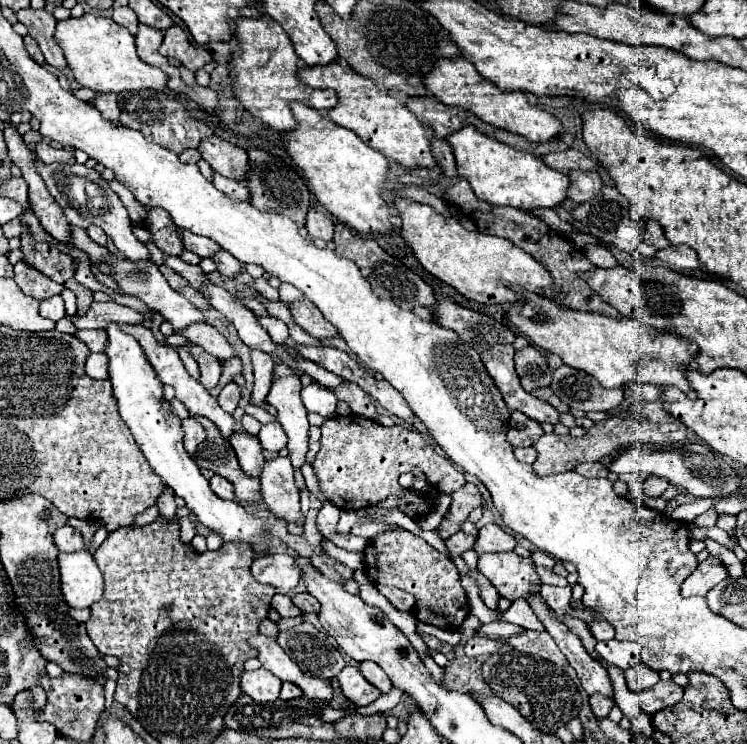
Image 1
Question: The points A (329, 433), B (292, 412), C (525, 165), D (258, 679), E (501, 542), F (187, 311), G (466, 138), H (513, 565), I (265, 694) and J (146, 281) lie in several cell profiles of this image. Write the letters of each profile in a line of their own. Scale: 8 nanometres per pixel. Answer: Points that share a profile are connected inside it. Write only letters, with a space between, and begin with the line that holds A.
A
B
C G
D I
E
F J
H

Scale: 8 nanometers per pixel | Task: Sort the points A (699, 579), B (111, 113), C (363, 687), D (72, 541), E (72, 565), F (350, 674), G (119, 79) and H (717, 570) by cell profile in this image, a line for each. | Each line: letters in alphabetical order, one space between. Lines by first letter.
A H
B
C F
D
E
G

